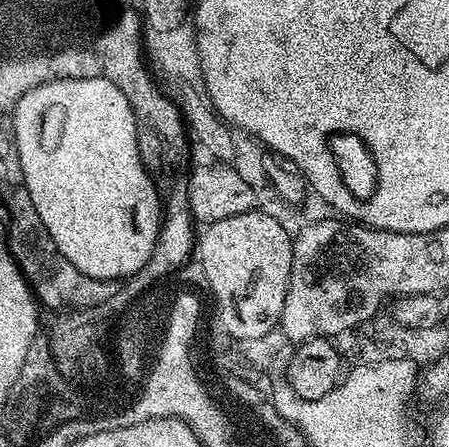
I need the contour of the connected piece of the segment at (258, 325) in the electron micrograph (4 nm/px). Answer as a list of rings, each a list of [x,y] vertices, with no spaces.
[[[253,210],[243,212],[242,214],[234,214],[234,218],[222,218],[218,222],[207,225],[199,233],[198,236],[198,260],[200,256],[200,268],[204,271],[204,280],[208,283],[208,288],[212,291],[212,296],[216,299],[216,312],[220,315],[219,327],[236,340],[242,339],[260,339],[263,336],[269,336],[277,331],[278,325],[281,323],[284,303],[286,302],[286,294],[288,288],[288,279],[291,276],[291,252],[293,237],[287,232],[274,217],[268,212],[260,212],[261,210]]]

